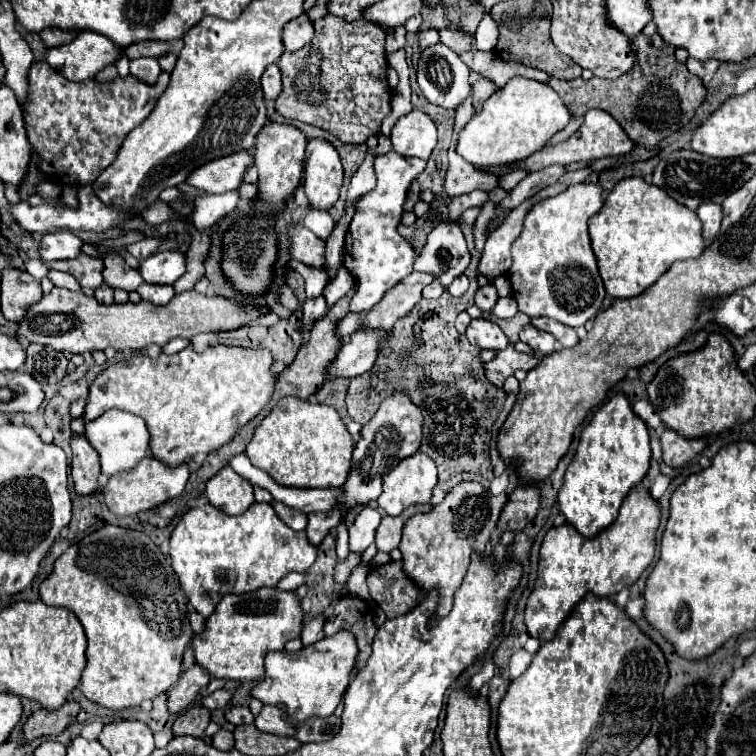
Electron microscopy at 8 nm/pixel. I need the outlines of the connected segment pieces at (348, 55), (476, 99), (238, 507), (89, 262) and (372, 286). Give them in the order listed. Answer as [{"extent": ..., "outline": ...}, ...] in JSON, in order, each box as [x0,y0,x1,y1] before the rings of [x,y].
[{"extent":[276,15,390,143],"outline":[[[326,15],[314,25],[316,35],[308,45],[304,45],[296,53],[286,51],[278,59],[284,89],[276,99],[276,111],[286,119],[316,125],[338,137],[342,143],[366,143],[366,139],[374,135],[382,119],[390,113],[390,87],[386,81],[388,63],[384,55],[386,32],[376,23],[370,23],[366,19],[346,23],[344,19],[338,19],[334,15]]]},{"extent":[472,77,498,113],"outline":[[[478,77],[474,83],[472,83],[472,105],[474,105],[474,111],[476,113],[480,113],[480,109],[482,109],[482,103],[498,89],[492,81],[488,81],[488,79],[484,79],[484,77]]]},{"extent":[206,467,254,515],"outline":[[[224,467],[206,483],[206,499],[228,515],[242,515],[254,503],[254,493],[250,483]]]},{"extent":[46,255,102,293],"outline":[[[78,255],[76,259],[66,259],[66,261],[58,261],[58,263],[46,263],[48,267],[52,269],[58,269],[58,271],[66,271],[70,275],[74,275],[80,285],[82,285],[82,291],[86,293],[92,293],[96,291],[100,285],[102,285],[102,259],[98,257],[90,257],[90,255]]]},{"extent":[344,151,426,313],"outline":[[[396,151],[378,155],[374,161],[378,183],[376,187],[362,195],[356,205],[354,219],[346,233],[344,243],[344,267],[356,281],[356,293],[350,299],[350,313],[370,311],[382,301],[386,291],[398,285],[406,275],[410,275],[414,265],[414,247],[408,239],[398,233],[398,225],[404,213],[404,201],[410,183],[424,171],[426,161],[402,157]]]}]

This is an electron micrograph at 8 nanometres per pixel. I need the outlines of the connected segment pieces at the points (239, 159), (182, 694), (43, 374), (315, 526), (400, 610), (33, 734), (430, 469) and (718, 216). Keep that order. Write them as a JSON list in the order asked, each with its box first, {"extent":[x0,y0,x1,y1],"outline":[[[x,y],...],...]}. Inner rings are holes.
[{"extent":[186,151,254,195],"outline":[[[238,151],[234,155],[226,155],[222,159],[210,161],[196,171],[190,173],[186,183],[214,195],[214,193],[228,193],[242,185],[244,173],[248,167],[254,165],[254,155],[248,151]]]},{"extent":[168,665,210,715],"outline":[[[192,665],[190,669],[186,669],[178,683],[168,691],[168,711],[178,715],[180,711],[188,709],[190,703],[198,697],[200,689],[204,689],[210,683],[210,673],[200,667],[200,665]]]},{"extent":[24,343,68,383],"outline":[[[30,343],[26,349],[26,355],[28,357],[26,357],[24,369],[36,379],[40,381],[46,379],[48,383],[58,383],[64,379],[66,365],[68,365],[68,359],[64,357],[64,353],[58,353],[52,347]]]},{"extent":[306,511,340,545],"outline":[[[324,511],[324,513],[310,513],[306,535],[312,545],[320,545],[320,541],[328,535],[332,527],[336,527],[340,521],[340,511]]]},{"extent":[368,561,422,619],"outline":[[[390,561],[380,567],[372,567],[368,573],[370,597],[380,605],[388,619],[404,615],[422,597],[422,589],[416,587],[402,569],[402,561]]]},{"extent":[22,701,80,743],"outline":[[[68,701],[62,709],[54,709],[54,711],[40,709],[32,713],[22,727],[24,743],[30,743],[32,739],[38,739],[44,735],[62,733],[76,719],[78,713],[80,713],[80,705],[76,701]]]},{"extent":[376,451,436,515],"outline":[[[418,451],[384,475],[384,491],[376,503],[386,515],[400,515],[414,503],[430,503],[436,481],[436,463]]]},{"extent":[696,203,722,243],"outline":[[[702,203],[696,209],[702,225],[704,225],[704,239],[706,243],[710,243],[718,233],[720,233],[720,225],[722,225],[722,205],[718,203]]]}]

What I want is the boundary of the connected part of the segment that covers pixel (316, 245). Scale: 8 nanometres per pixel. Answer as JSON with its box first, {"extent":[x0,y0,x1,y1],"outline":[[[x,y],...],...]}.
{"extent":[290,225,326,267],"outline":[[[294,225],[290,229],[290,237],[292,237],[292,259],[298,259],[314,267],[324,265],[326,241],[316,237],[304,225]]]}

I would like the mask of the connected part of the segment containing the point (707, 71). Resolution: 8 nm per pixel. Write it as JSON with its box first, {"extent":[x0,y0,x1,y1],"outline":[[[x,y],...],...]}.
{"extent":[686,57,720,79],"outline":[[[688,57],[686,65],[688,65],[688,71],[690,71],[690,73],[694,73],[694,75],[698,75],[698,77],[702,77],[702,79],[708,79],[710,75],[714,75],[714,73],[716,73],[716,69],[718,69],[720,61],[718,61],[718,59],[700,61],[700,59]]]}

